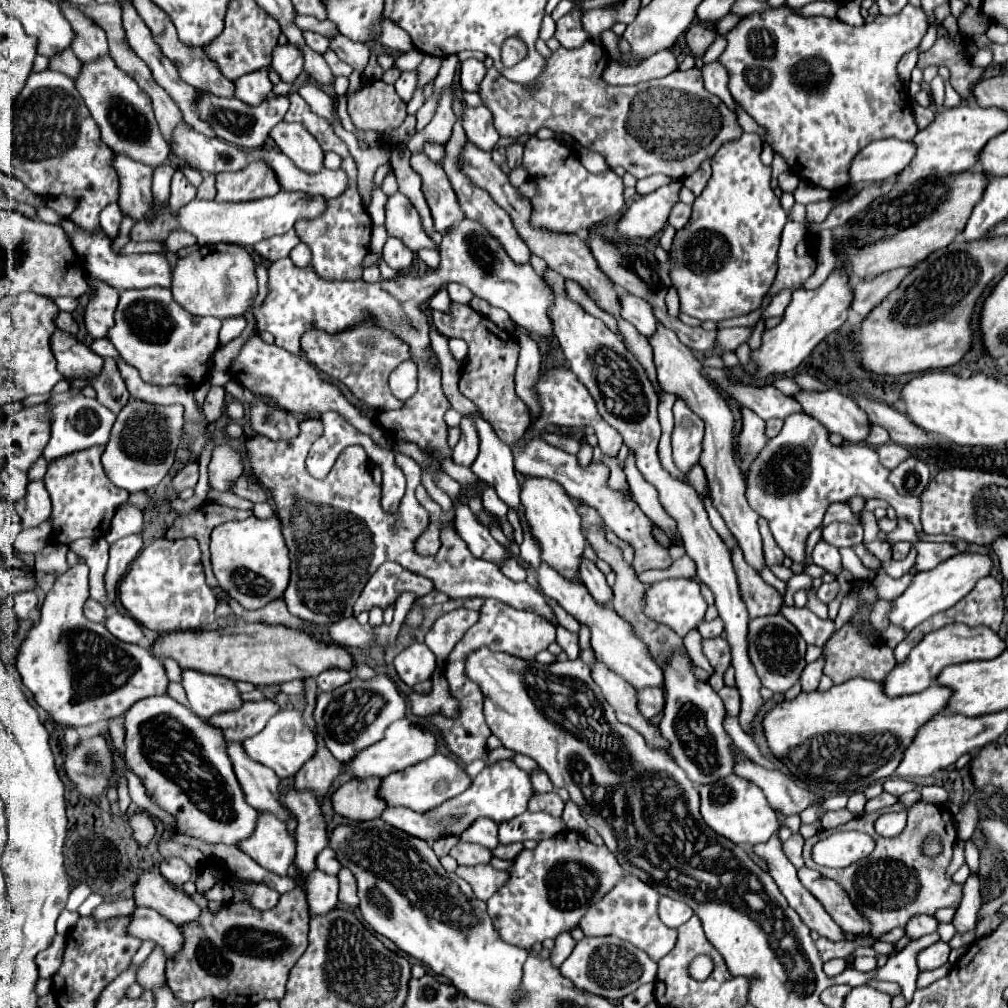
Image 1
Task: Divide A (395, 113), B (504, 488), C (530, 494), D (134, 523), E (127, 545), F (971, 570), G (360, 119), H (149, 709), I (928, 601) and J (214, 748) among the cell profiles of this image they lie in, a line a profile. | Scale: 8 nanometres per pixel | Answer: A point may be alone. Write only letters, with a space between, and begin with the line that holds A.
A G
B
C
D
E
F I
H J

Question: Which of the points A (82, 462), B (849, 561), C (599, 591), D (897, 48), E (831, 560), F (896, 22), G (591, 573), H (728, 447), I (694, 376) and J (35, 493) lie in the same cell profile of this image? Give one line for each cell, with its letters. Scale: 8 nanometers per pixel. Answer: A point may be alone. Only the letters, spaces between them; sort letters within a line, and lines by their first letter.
A
B
C G
D F
E
H I
J

